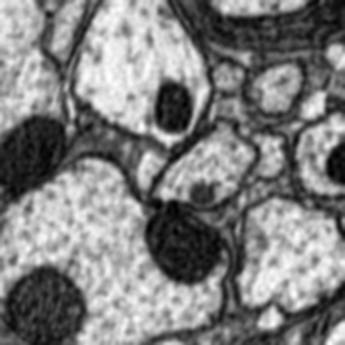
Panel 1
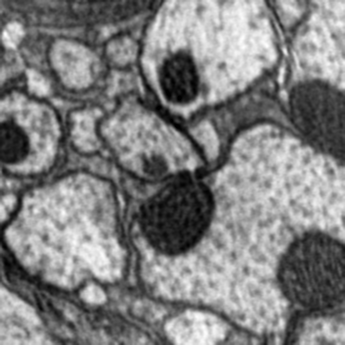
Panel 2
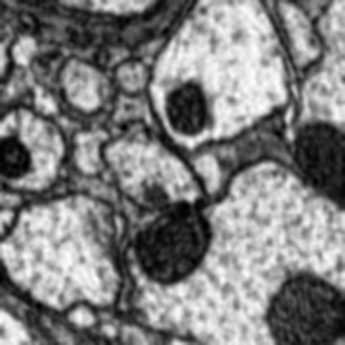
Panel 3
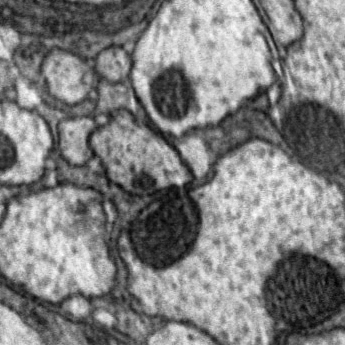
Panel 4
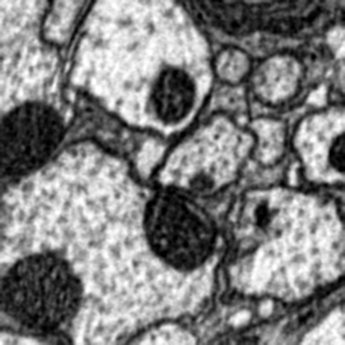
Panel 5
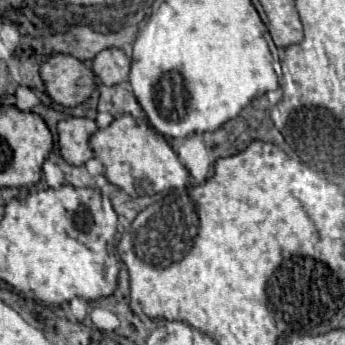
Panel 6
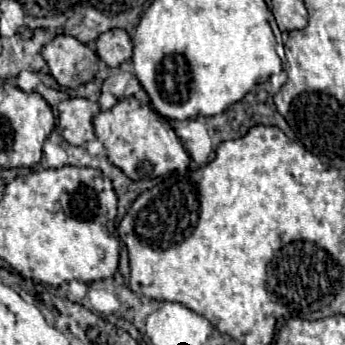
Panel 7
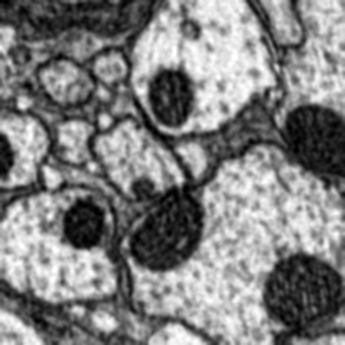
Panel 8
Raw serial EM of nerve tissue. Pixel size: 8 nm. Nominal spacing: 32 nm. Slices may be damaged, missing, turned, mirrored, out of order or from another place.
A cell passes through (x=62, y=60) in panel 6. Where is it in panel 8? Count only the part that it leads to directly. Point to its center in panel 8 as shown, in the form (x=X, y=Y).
(x=66, y=83)

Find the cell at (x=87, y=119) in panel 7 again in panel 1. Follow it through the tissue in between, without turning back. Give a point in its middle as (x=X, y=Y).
(x=273, y=158)

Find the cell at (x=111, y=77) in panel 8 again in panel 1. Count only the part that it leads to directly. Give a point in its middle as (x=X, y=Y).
(x=226, y=77)

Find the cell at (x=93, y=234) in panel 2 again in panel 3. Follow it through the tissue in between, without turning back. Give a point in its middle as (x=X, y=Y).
(x=60, y=254)

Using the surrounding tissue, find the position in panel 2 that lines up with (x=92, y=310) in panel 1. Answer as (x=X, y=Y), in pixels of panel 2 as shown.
(x=270, y=275)

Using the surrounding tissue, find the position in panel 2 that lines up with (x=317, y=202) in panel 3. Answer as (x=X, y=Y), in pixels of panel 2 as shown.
(x=317, y=161)

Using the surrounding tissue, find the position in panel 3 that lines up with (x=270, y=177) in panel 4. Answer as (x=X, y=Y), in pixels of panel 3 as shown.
(x=281, y=198)

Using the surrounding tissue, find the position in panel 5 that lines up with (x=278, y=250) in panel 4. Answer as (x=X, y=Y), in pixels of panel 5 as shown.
(x=66, y=250)

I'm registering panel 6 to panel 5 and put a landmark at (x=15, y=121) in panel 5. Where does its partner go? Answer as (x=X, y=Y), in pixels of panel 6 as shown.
(x=329, y=121)

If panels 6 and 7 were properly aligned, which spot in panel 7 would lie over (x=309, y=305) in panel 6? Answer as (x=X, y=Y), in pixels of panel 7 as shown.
(x=308, y=289)

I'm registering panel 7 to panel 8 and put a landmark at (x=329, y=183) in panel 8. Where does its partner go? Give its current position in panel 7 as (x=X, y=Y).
(x=331, y=168)

